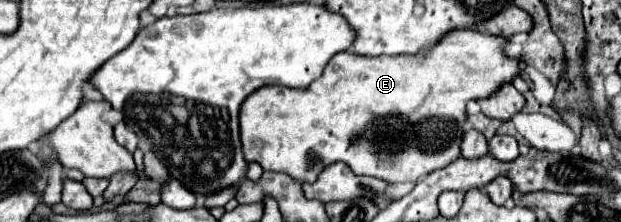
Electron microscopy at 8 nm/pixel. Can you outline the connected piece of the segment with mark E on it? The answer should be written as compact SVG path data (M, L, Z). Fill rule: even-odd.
M459 29L449 33L445 39L441 39L433 49L419 53L419 55L377 55L377 59L365 59L365 55L353 55L349 51L341 51L331 57L331 61L325 65L323 75L313 81L307 89L289 89L289 87L261 87L261 91L253 91L249 99L241 105L239 115L239 127L241 127L241 143L243 143L243 155L245 161L257 161L265 171L283 171L291 175L293 179L305 183L315 181L319 171L335 161L345 161L355 175L371 175L377 179L383 179L387 183L415 183L421 177L429 175L431 171L443 169L449 163L453 163L457 157L461 157L461 139L463 139L463 127L465 125L465 105L471 99L487 97L497 91L497 87L503 87L505 83L511 83L513 77L519 77L521 73L521 61L515 57L505 55L505 37L495 35L481 35L477 29Z

